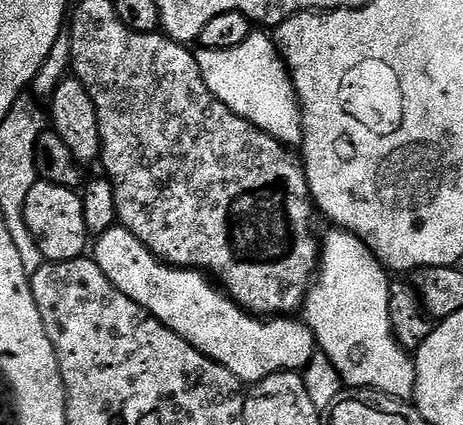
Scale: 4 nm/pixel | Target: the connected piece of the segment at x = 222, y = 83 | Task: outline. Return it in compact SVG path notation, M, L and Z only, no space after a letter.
M260 30L253 31L246 42L242 42L242 46L234 46L234 50L200 50L195 53L195 58L214 98L281 144L299 145L304 135L304 124L300 120L300 101L296 99L296 88L273 37L263 34L268 35Z

